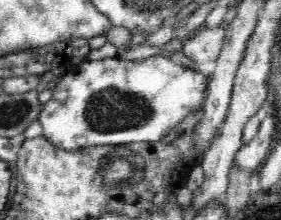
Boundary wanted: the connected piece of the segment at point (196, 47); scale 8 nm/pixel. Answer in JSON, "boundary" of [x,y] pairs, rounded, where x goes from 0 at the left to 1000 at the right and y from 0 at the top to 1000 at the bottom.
{"boundary":[[[783,114],[765,132],[733,127],[719,145],[665,168],[658,195],[648,195],[651,241],[694,286],[765,277],[801,177],[804,132],[786,127]]]}

